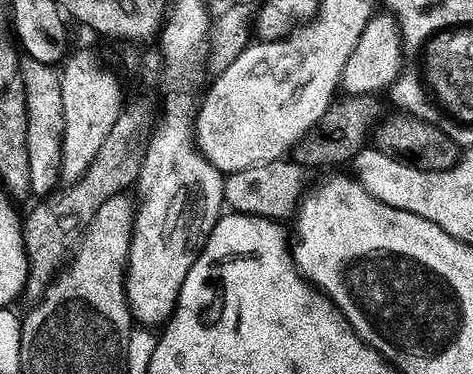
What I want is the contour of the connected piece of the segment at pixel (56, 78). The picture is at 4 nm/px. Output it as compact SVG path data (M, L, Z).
M29 58L23 59L21 63L27 94L30 191L35 197L45 198L59 187L62 180L64 98L60 98L60 72L55 65L36 62Z

